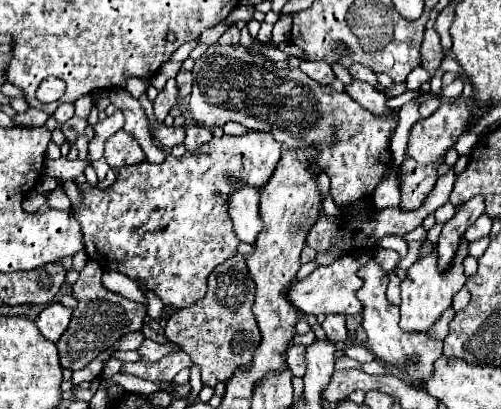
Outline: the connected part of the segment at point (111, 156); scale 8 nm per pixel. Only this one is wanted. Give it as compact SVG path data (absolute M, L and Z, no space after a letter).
M118 130L106 142L104 158L106 158L110 168L118 170L122 166L132 166L132 164L144 162L144 152L142 152L138 140L132 134L128 134L124 130Z

